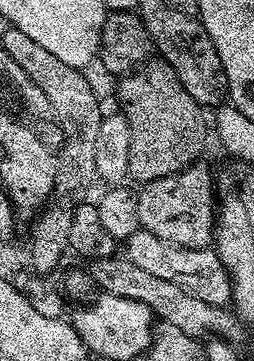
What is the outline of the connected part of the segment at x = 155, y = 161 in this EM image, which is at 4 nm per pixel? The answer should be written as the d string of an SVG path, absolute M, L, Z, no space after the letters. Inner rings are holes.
M149 59L120 81L120 106L130 125L130 149L127 176L137 183L174 175L201 160L204 140L210 137L210 125L204 122L205 110L178 83L174 67L162 59Z

